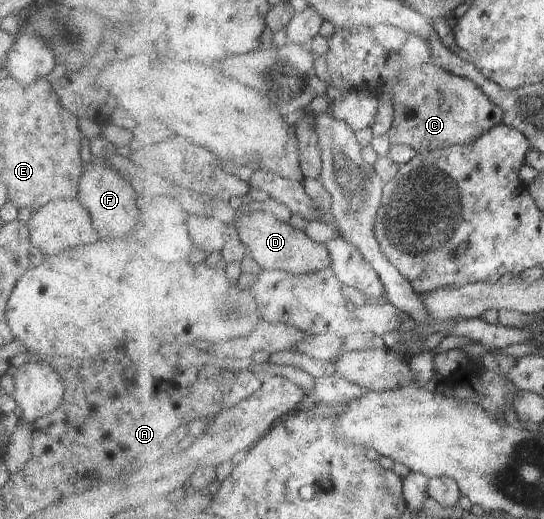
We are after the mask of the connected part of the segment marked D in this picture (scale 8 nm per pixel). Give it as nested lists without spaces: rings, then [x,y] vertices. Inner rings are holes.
[[[270,209],[246,212],[235,221],[235,229],[263,271],[284,270],[291,274],[309,274],[333,267],[327,245],[314,241],[305,230],[295,229],[290,222],[277,219]]]

